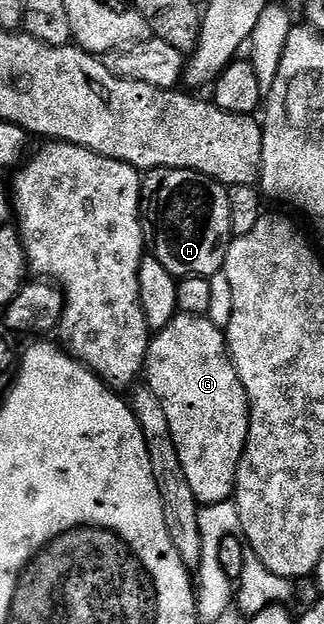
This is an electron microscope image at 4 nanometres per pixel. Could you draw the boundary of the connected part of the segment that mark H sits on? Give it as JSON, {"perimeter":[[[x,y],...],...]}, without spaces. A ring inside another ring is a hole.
{"perimeter":[[[152,168],[142,176],[142,199],[145,223],[154,231],[152,255],[175,278],[209,278],[222,271],[224,249],[231,239],[228,194],[223,185],[193,168]]]}

